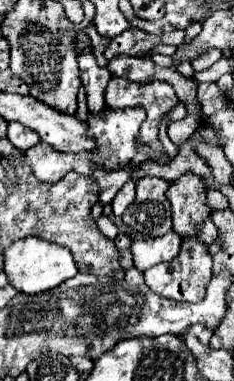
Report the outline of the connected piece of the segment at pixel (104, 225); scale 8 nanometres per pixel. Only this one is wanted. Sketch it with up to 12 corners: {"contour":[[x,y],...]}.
{"contour":[[102,215],[96,224],[111,240],[119,234],[118,228],[108,217]]}

